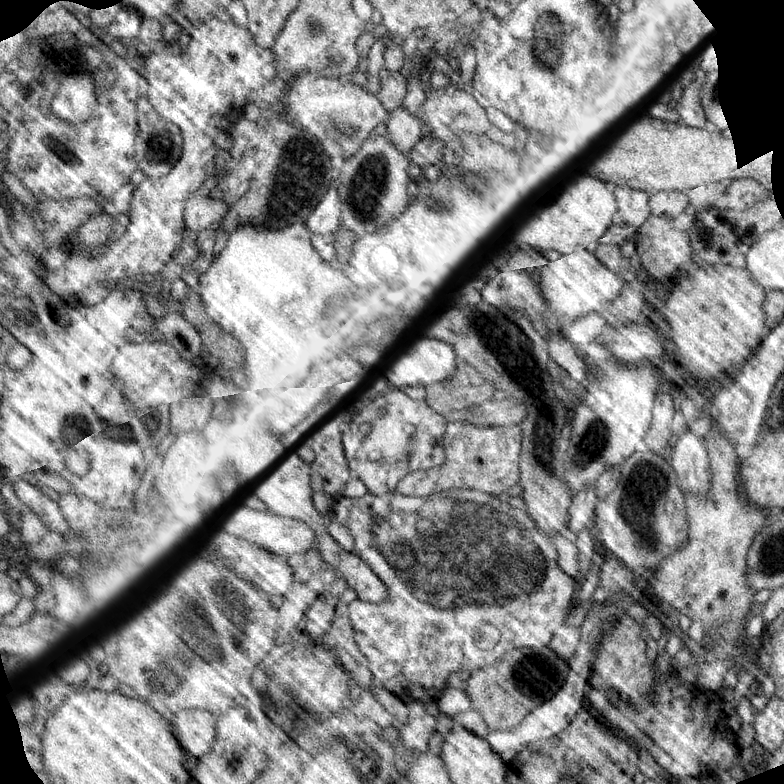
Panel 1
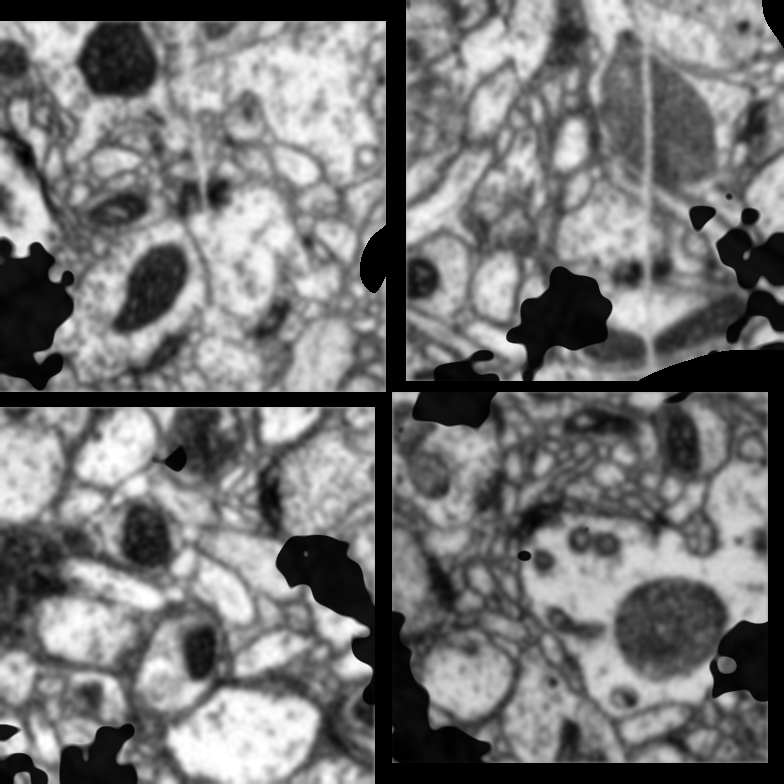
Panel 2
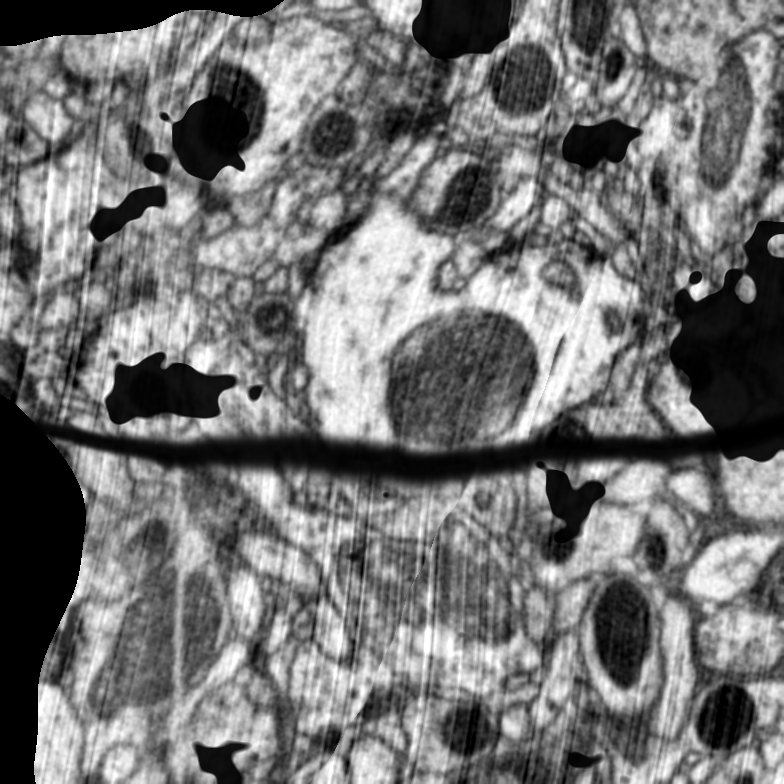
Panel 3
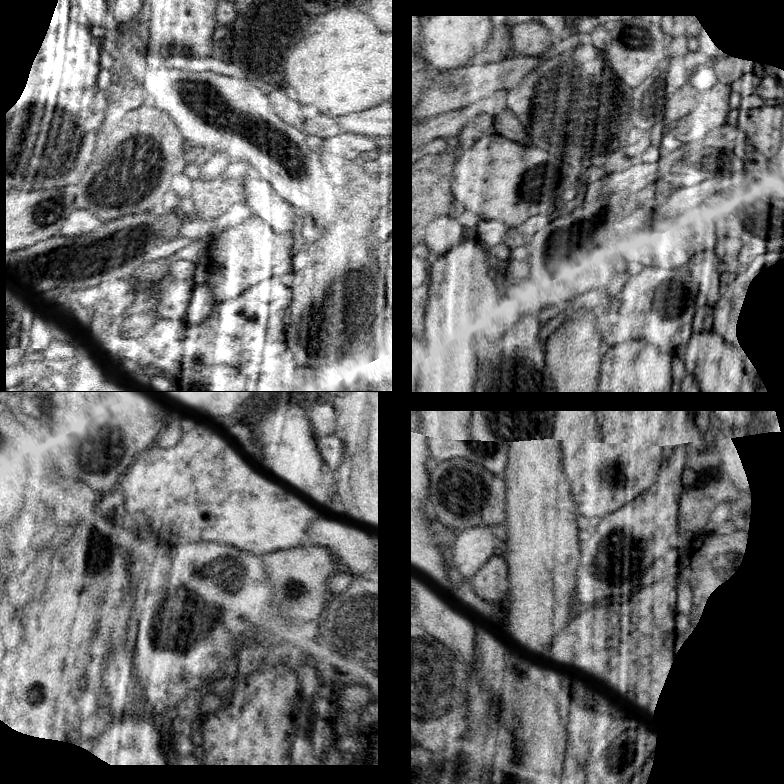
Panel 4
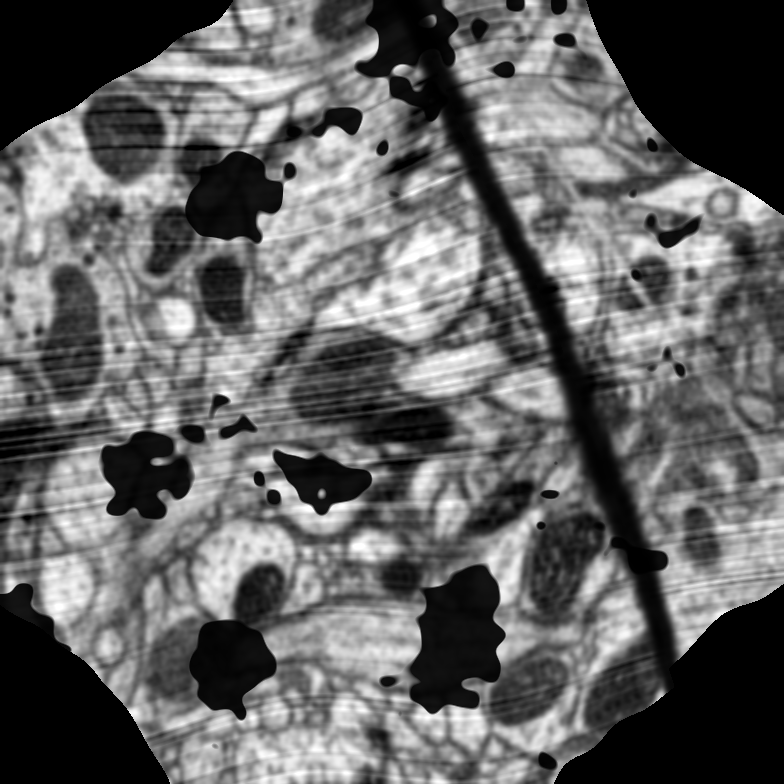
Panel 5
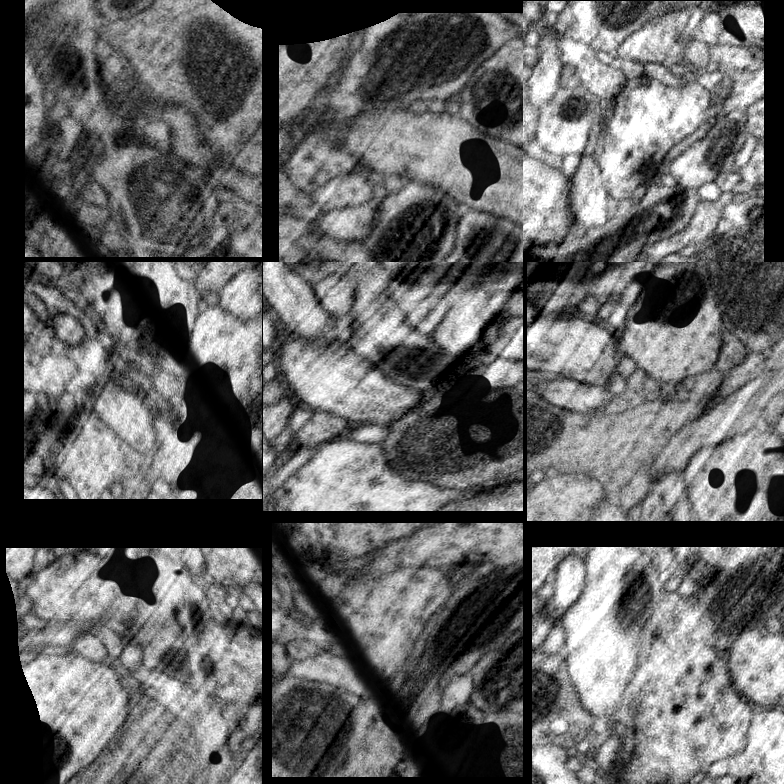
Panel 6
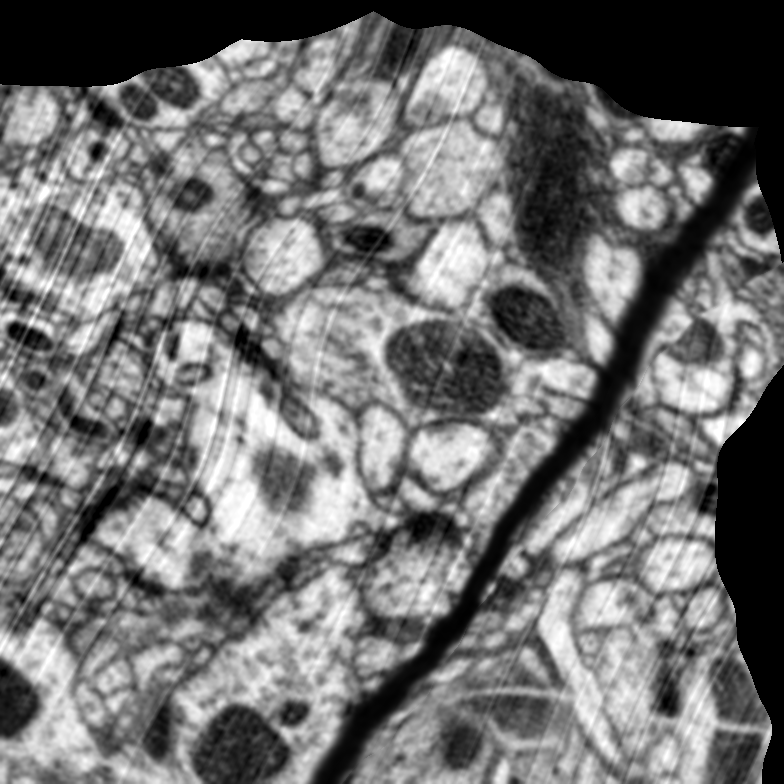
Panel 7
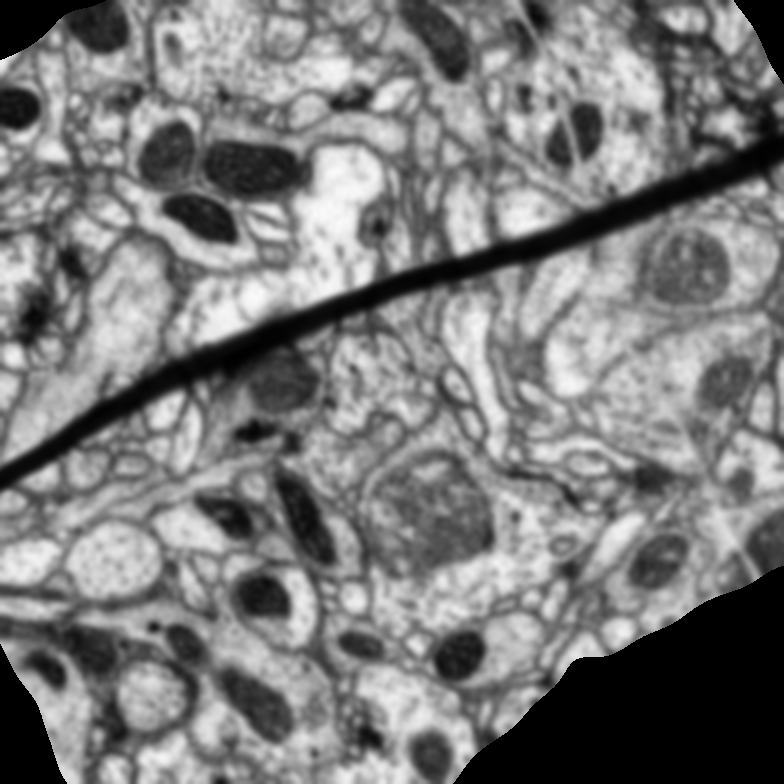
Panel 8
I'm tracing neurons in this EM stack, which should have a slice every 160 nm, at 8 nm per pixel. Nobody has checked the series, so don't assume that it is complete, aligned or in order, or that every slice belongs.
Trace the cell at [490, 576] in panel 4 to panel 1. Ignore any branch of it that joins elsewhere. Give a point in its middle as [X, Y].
[202, 212]

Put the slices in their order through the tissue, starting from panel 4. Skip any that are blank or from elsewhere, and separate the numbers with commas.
4, 6, 5, 8, 1, 3, 2, 7

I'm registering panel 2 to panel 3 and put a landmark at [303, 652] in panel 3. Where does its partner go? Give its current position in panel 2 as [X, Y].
[522, 137]

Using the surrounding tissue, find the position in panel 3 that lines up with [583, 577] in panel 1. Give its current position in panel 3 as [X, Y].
[550, 658]

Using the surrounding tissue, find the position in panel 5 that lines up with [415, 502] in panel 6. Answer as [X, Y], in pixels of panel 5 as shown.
[338, 313]

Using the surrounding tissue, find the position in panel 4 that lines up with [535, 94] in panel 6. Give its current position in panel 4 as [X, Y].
[661, 361]

